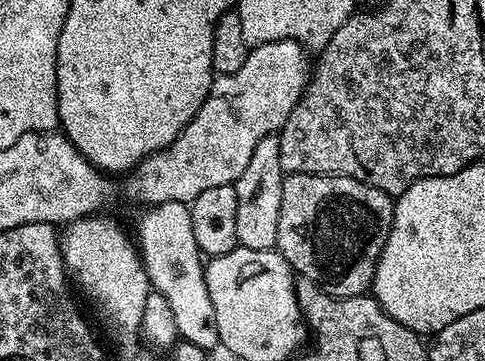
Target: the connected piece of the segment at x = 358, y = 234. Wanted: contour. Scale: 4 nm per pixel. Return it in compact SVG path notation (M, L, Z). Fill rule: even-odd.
M290 174L282 184L282 212L278 212L276 249L299 277L314 280L330 296L349 298L368 294L376 265L392 227L393 195L341 174Z

